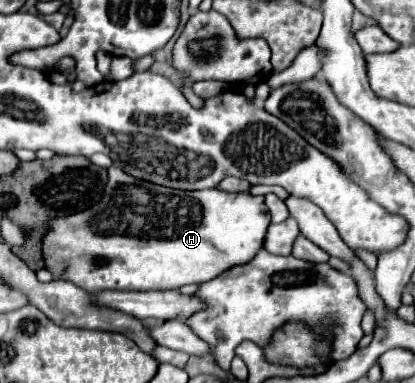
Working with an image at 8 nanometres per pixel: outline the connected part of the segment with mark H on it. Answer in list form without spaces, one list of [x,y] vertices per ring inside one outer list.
[[[112,166],[112,168],[108,168],[108,184],[106,184],[102,200],[98,204],[94,204],[92,208],[84,210],[84,212],[78,212],[78,214],[66,216],[66,218],[54,218],[50,222],[50,232],[44,236],[42,252],[44,252],[46,268],[50,272],[54,272],[56,276],[62,276],[64,280],[74,282],[76,286],[84,288],[90,294],[94,294],[98,290],[156,290],[156,288],[168,290],[168,288],[182,288],[186,284],[208,282],[210,278],[216,278],[216,276],[224,274],[232,266],[242,266],[242,264],[250,262],[256,256],[256,252],[264,246],[264,236],[266,236],[268,226],[270,226],[270,214],[268,214],[268,208],[264,206],[264,196],[252,196],[250,192],[232,194],[232,192],[224,192],[224,190],[218,190],[218,188],[196,190],[196,192],[172,190],[172,188],[164,188],[164,186],[158,186],[158,184],[152,184],[152,182],[132,178],[124,170]]]

